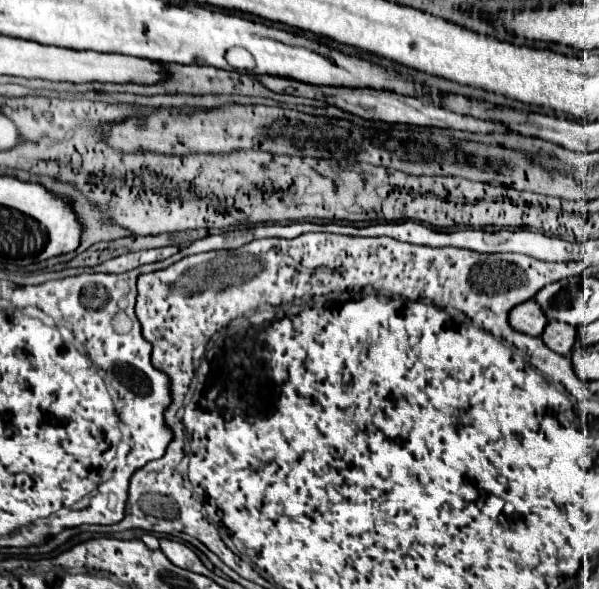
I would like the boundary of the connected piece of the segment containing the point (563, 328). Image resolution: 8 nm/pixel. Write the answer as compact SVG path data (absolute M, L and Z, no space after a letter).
M548 322L544 332L542 332L542 342L554 350L556 354L562 354L562 356L568 356L578 340L578 332L576 328L572 328L570 324L562 324L562 322Z

